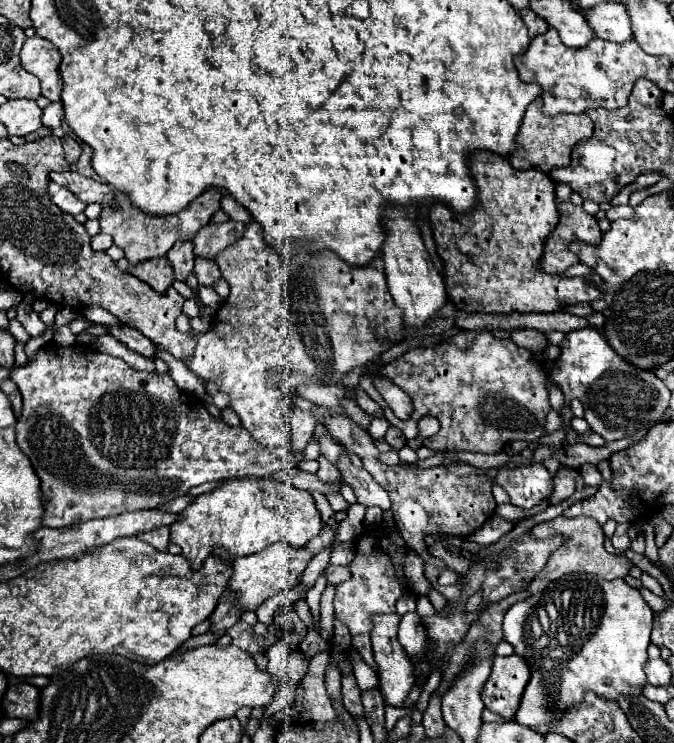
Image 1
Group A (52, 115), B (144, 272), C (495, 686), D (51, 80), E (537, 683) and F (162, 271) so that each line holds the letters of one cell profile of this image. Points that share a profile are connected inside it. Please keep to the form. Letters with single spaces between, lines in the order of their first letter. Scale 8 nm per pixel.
A
B F
C
D
E

